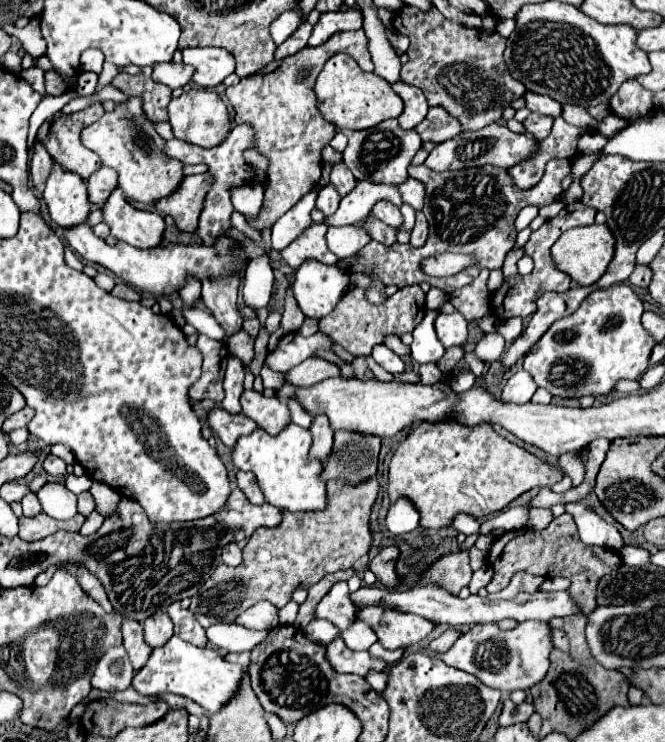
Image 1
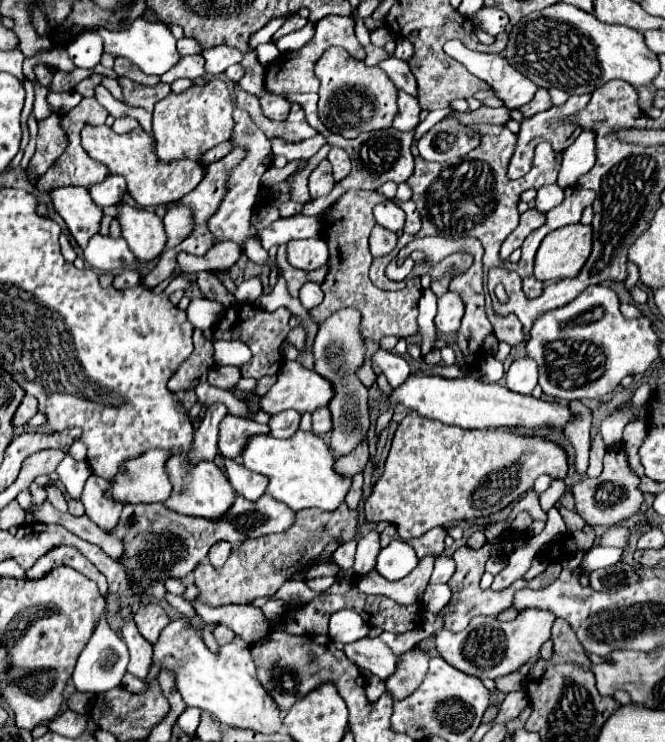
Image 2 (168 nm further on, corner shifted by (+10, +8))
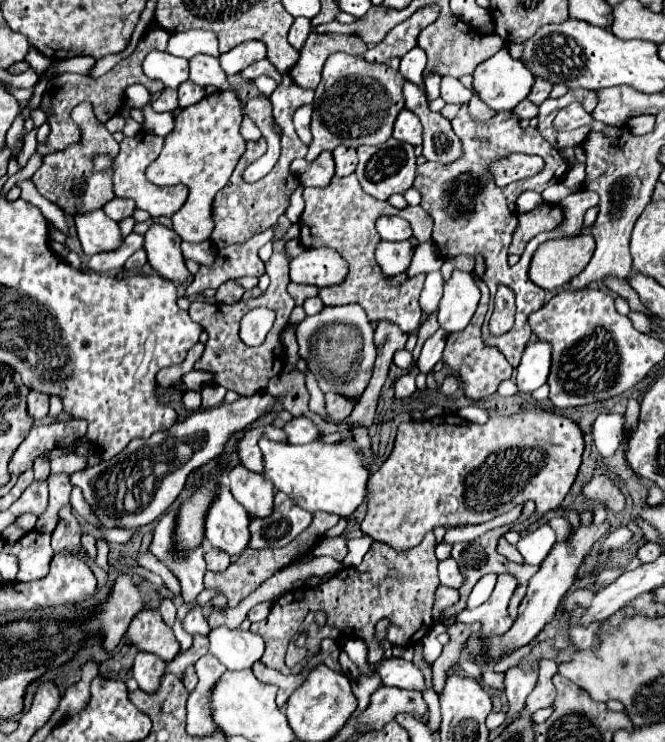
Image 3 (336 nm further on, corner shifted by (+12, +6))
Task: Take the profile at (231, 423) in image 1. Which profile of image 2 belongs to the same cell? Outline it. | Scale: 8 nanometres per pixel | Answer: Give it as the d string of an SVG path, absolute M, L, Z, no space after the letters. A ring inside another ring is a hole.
M226 415L220 423L220 437L218 437L218 449L224 457L236 459L242 453L242 447L250 435L256 433L268 433L268 425L260 425L252 419Z

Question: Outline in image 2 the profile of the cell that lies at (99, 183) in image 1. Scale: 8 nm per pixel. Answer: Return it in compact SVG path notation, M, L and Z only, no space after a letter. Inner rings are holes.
M110 173L106 177L106 181L100 181L98 185L90 185L88 193L98 207L116 205L122 199L122 195L126 193L126 181L120 175Z

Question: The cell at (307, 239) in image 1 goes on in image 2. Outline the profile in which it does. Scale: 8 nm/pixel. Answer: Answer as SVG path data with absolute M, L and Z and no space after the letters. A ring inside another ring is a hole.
M322 237L298 239L288 243L288 263L292 267L310 271L328 261L328 245Z

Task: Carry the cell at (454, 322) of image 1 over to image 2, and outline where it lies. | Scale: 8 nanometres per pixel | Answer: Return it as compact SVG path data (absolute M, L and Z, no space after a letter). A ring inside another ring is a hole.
M446 293L438 299L438 313L436 313L436 329L444 335L456 333L460 329L460 319L464 315L464 303L456 293Z

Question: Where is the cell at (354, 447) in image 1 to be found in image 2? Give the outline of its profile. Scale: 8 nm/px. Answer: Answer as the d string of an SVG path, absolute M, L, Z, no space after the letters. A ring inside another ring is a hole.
M352 307L340 309L334 315L330 315L318 329L318 335L314 339L314 371L326 377L336 395L330 401L328 409L332 413L332 437L330 437L330 449L334 455L344 457L350 455L358 443L364 441L368 429L370 429L370 413L368 413L368 391L356 377L356 369L364 361L364 343L358 335L360 325L360 313Z

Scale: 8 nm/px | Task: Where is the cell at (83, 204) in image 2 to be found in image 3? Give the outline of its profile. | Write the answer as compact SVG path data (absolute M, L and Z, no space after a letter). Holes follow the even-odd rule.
M102 209L86 215L76 215L74 221L78 239L88 257L100 251L116 251L116 247L120 247L120 243L124 241L118 223L108 219Z

